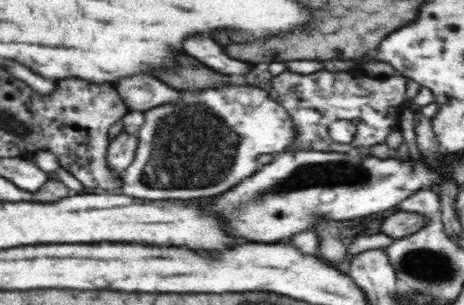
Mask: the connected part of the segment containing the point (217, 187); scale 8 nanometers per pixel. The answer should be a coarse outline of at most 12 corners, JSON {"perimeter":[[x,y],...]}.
{"perimeter":[[254,86],[144,111],[118,191],[203,199],[290,149]]}

